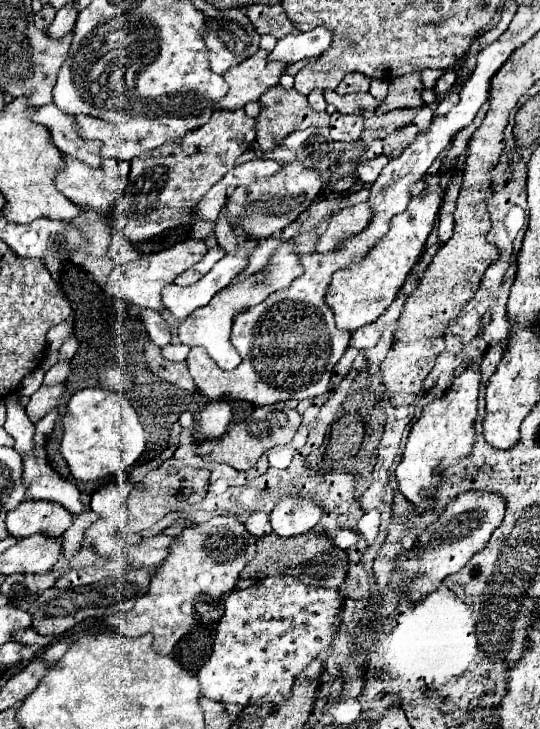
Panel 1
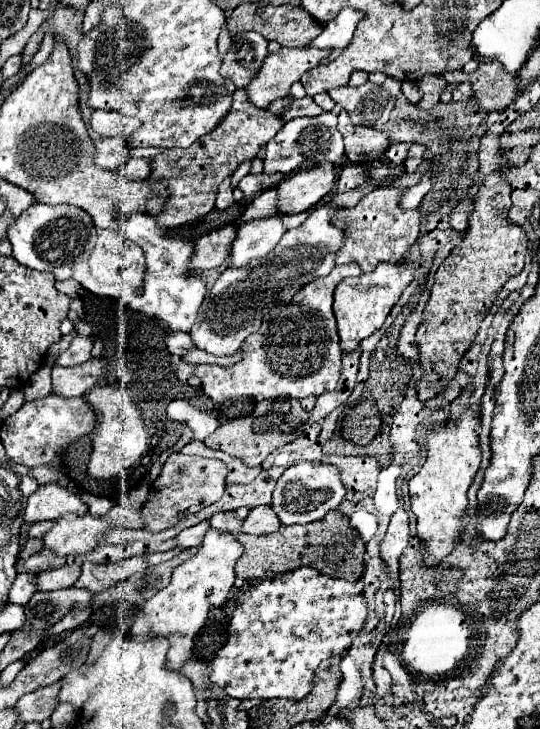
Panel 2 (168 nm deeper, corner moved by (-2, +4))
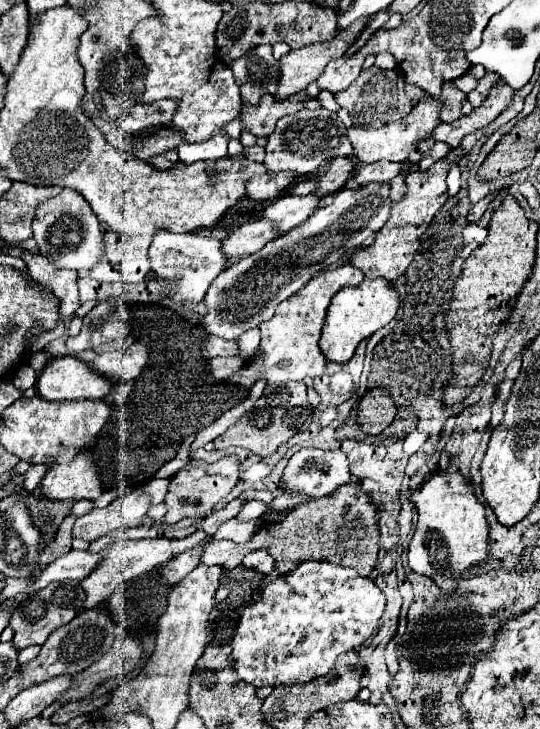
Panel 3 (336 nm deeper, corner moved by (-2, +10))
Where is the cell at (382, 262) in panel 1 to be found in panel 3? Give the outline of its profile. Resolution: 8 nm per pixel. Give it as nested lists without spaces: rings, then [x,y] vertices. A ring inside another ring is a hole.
[[[376,278],[376,280],[364,280],[358,288],[344,288],[336,294],[336,298],[332,298],[330,302],[330,310],[326,314],[326,322],[322,326],[322,338],[320,338],[320,346],[322,346],[322,354],[326,354],[328,362],[348,362],[354,356],[356,346],[364,340],[370,338],[376,330],[380,330],[382,326],[386,326],[398,310],[398,292],[396,286],[390,286],[388,280],[384,278]]]

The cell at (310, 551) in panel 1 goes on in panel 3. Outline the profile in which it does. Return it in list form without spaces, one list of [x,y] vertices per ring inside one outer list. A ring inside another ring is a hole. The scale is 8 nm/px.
[[[360,484],[340,486],[334,494],[318,500],[310,500],[284,518],[278,524],[264,524],[260,532],[246,544],[236,544],[230,540],[212,540],[204,546],[200,554],[200,564],[206,566],[224,566],[236,568],[242,564],[242,558],[254,550],[266,550],[276,560],[276,572],[288,574],[306,560],[326,560],[340,566],[350,566],[362,576],[370,576],[378,560],[378,540],[380,528],[376,520],[378,508],[372,504],[368,492]]]

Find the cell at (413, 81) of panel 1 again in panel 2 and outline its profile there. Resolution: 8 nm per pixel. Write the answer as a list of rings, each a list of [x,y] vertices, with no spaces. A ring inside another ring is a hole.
[[[430,74],[430,76],[424,76],[422,80],[418,80],[416,86],[418,86],[422,98],[420,98],[420,102],[414,104],[414,106],[416,106],[418,110],[430,110],[434,104],[438,104],[440,94],[442,94],[442,90],[446,88],[446,82],[444,82],[442,76]]]

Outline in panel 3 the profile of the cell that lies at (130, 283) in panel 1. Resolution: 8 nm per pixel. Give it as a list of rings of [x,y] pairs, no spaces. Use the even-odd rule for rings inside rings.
[[[256,220],[256,222],[248,222],[244,226],[234,228],[232,234],[222,242],[222,250],[228,258],[248,256],[262,250],[266,242],[272,242],[274,238],[280,238],[280,236],[282,234],[278,234],[278,230],[270,226],[270,222]]]

